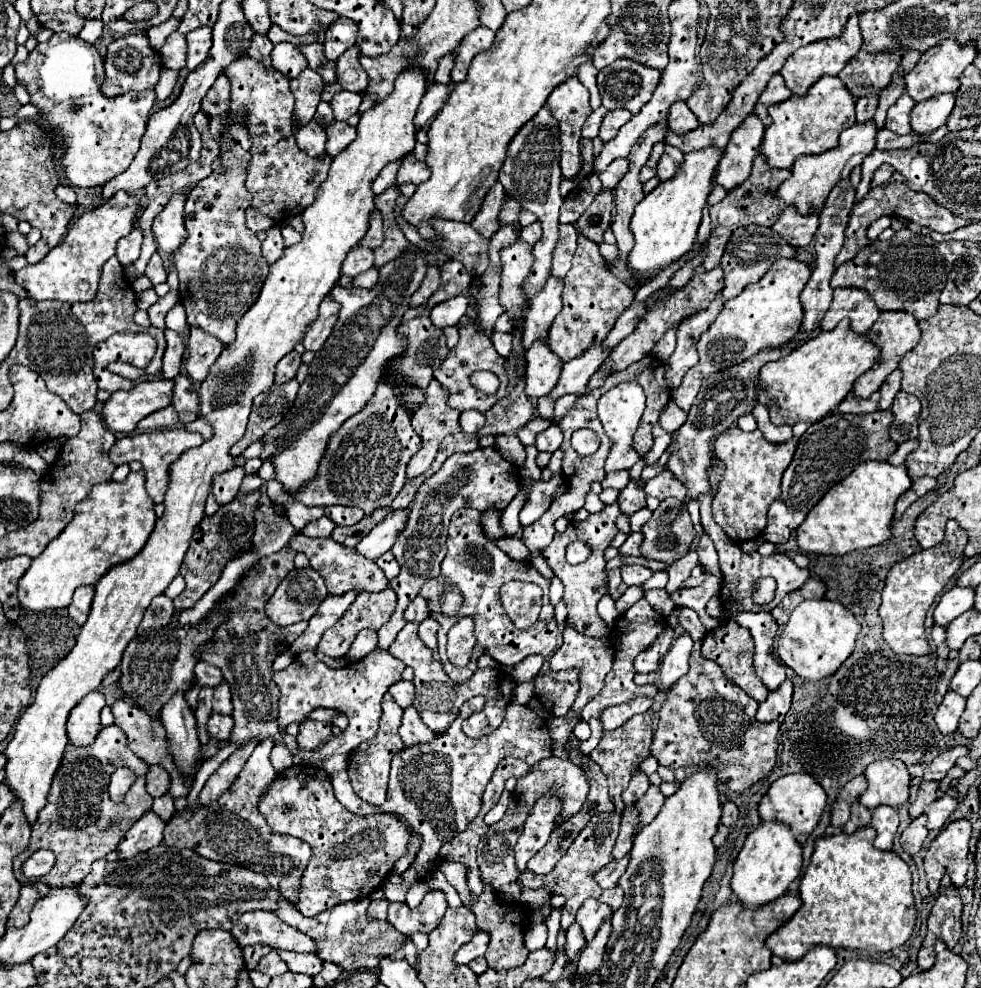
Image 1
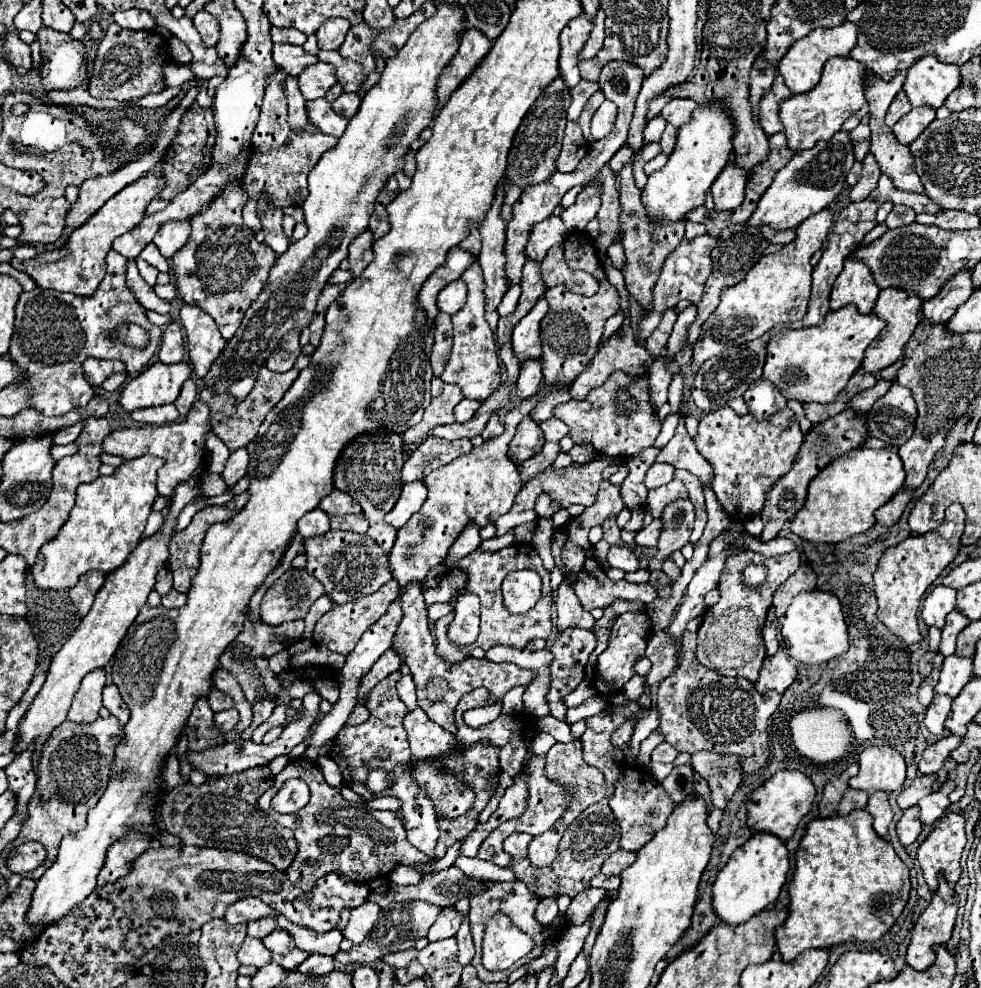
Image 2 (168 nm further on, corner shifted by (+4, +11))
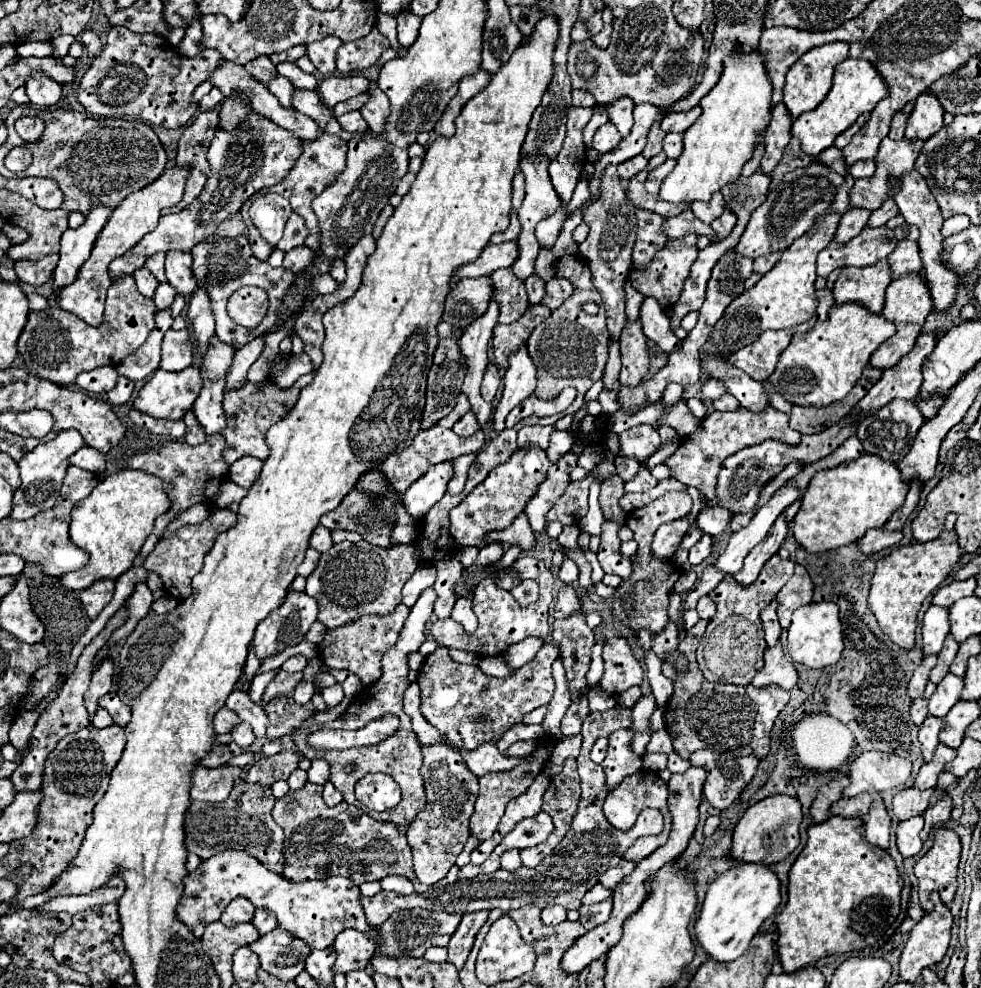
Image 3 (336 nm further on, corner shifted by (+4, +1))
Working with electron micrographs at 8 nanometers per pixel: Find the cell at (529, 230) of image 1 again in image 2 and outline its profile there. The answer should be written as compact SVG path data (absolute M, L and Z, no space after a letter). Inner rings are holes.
M547 217L531 231L531 237L527 243L529 259L541 263L547 255L547 249L551 249L555 243L561 243L567 235L569 235L569 229L563 225L561 217Z

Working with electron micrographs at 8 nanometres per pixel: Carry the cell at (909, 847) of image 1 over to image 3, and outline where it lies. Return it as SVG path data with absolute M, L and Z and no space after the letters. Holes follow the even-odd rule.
M911 817L909 821L901 821L897 827L897 849L903 857L913 857L921 851L923 841L919 839L919 831L923 829L923 817Z

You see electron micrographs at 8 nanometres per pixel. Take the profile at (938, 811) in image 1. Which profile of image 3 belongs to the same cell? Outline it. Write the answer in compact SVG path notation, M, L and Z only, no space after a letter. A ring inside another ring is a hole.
M947 795L947 797L939 799L933 807L929 807L923 813L923 819L925 819L925 827L921 831L921 839L923 841L929 837L929 833L931 833L933 827L937 827L939 823L943 823L943 821L947 821L951 817L951 807L953 807L953 803L951 803L951 797Z

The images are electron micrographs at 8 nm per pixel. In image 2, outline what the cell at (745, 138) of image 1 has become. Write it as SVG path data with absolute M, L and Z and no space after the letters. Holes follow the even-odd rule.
M729 163L725 171L721 171L721 177L713 183L713 199L715 199L715 209L717 211L731 211L737 209L743 203L745 197L745 173L737 169L735 163Z

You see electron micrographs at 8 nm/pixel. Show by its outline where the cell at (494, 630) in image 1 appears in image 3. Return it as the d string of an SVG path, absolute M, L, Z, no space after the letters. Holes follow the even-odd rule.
M523 555L519 557L505 573L517 575L519 579L535 579L539 583L539 601L535 605L531 605L529 609L521 609L509 591L501 591L501 587L497 587L497 575L495 577L487 577L483 579L477 587L475 587L475 595L473 595L473 611L479 617L479 629L469 635L463 631L463 627L459 627L455 621L435 621L429 627L429 633L433 635L433 639L439 645L451 647L451 649L461 649L461 651L471 651L479 657L491 657L491 655L501 655L505 653L511 645L527 639L527 637L539 637L539 639L547 639L549 635L549 605L551 605L551 589L553 589L553 573L547 569L547 565L541 559L535 559L531 555Z

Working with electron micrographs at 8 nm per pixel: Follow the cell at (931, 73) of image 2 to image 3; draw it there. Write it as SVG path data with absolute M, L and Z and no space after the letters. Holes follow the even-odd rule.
M921 93L915 99L915 107L909 115L905 137L909 139L929 139L933 133L937 133L943 127L943 115L945 109L941 107L941 101L937 95Z

